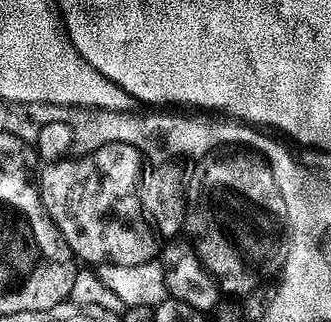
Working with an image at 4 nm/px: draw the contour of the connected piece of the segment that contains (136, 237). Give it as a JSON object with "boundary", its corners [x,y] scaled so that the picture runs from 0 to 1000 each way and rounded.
{"boundary":[[[326,447],[305,453],[296,466],[248,472],[239,491],[227,484],[199,484],[184,497],[160,506],[163,540],[145,540],[133,528],[121,540],[121,587],[127,593],[127,630],[139,640],[139,655],[151,661],[151,674],[175,693],[178,714],[187,717],[202,755],[211,761],[211,776],[221,780],[227,804],[239,817],[257,820],[263,829],[293,832],[308,823],[417,823],[453,814],[471,801],[471,764],[465,776],[465,739],[471,742],[468,717],[459,711],[456,693],[447,686],[444,655],[435,649],[435,553],[429,565],[429,509],[435,512],[435,484],[411,457],[393,447]]]}

